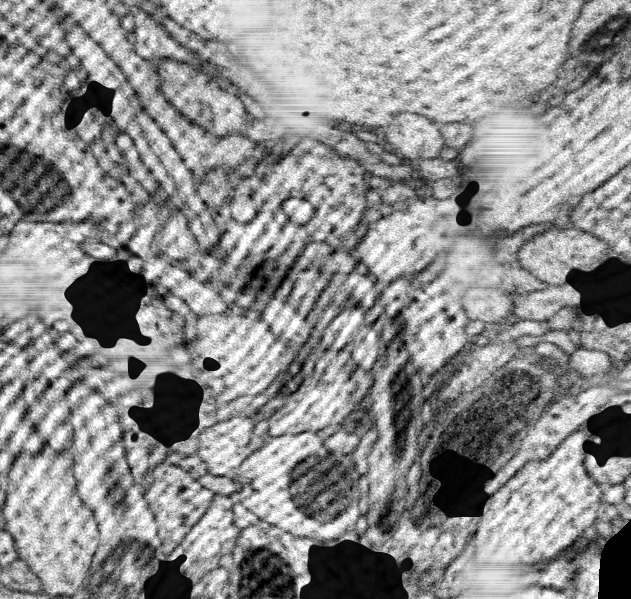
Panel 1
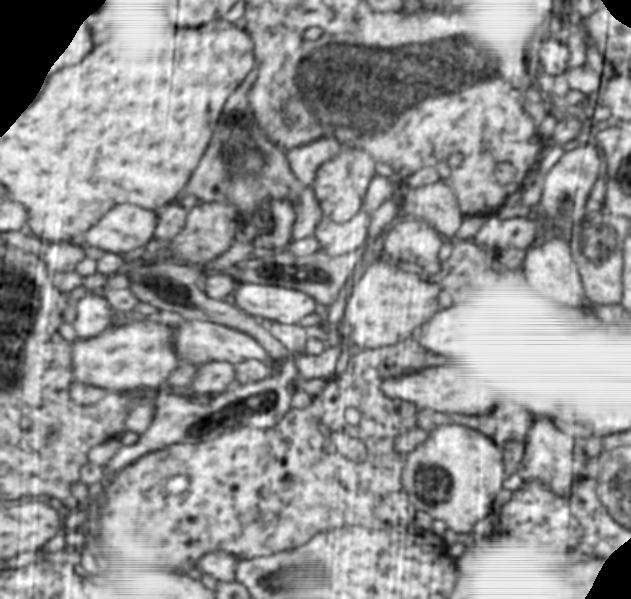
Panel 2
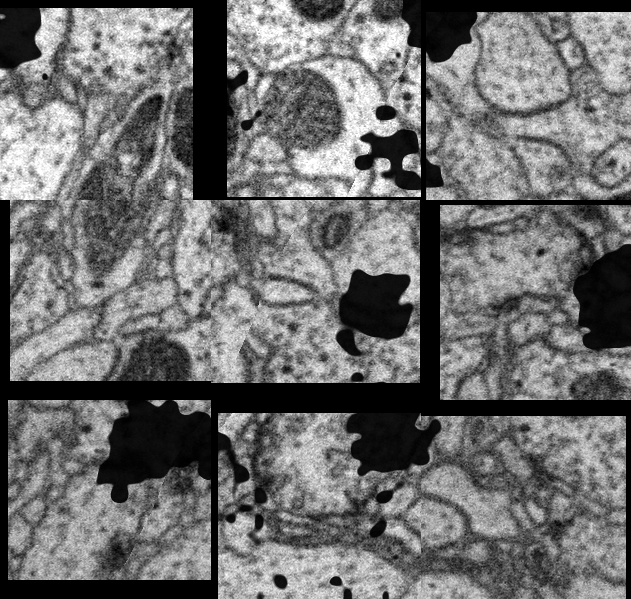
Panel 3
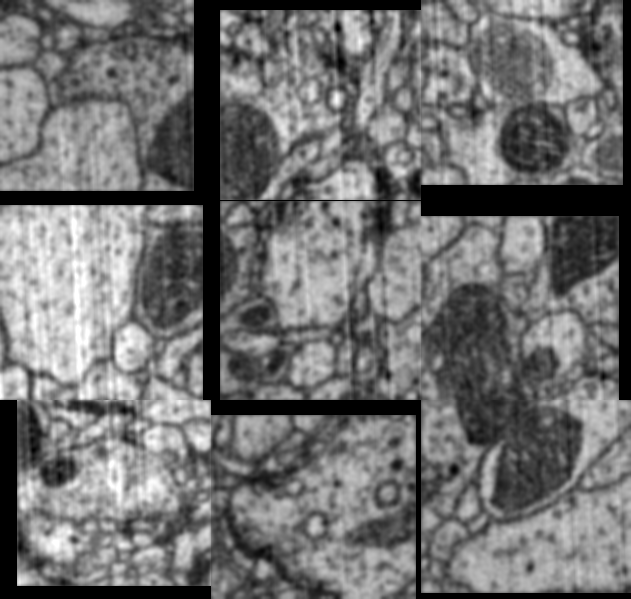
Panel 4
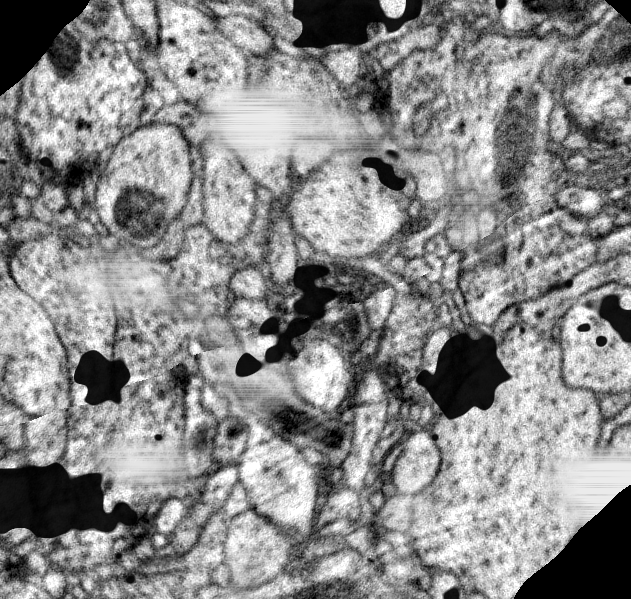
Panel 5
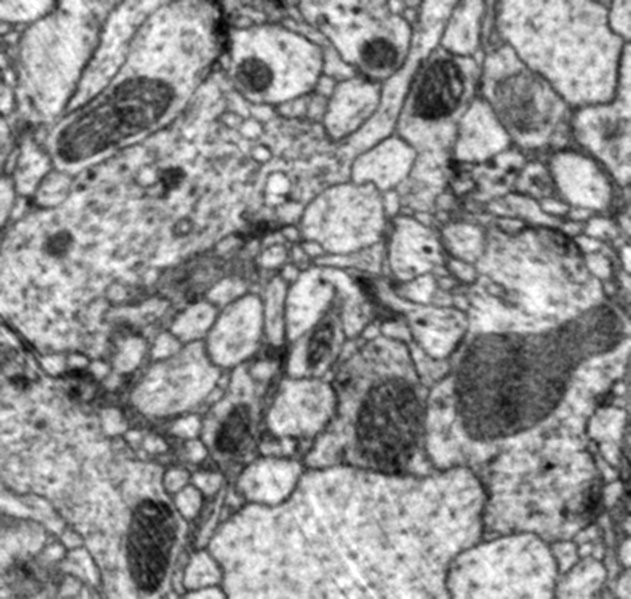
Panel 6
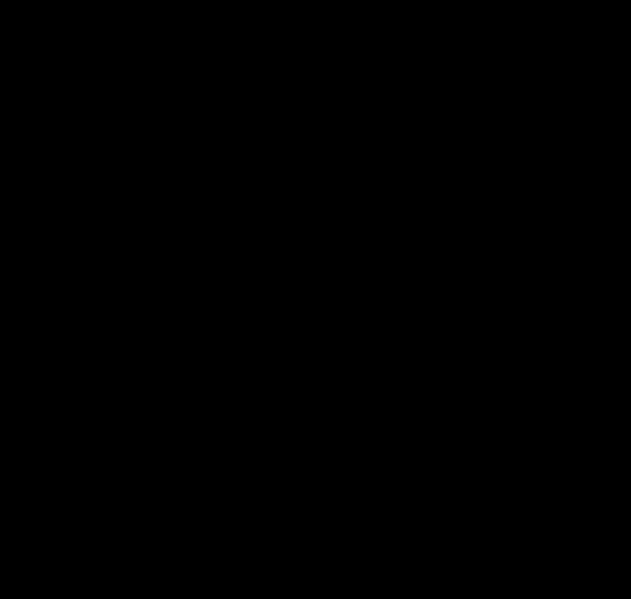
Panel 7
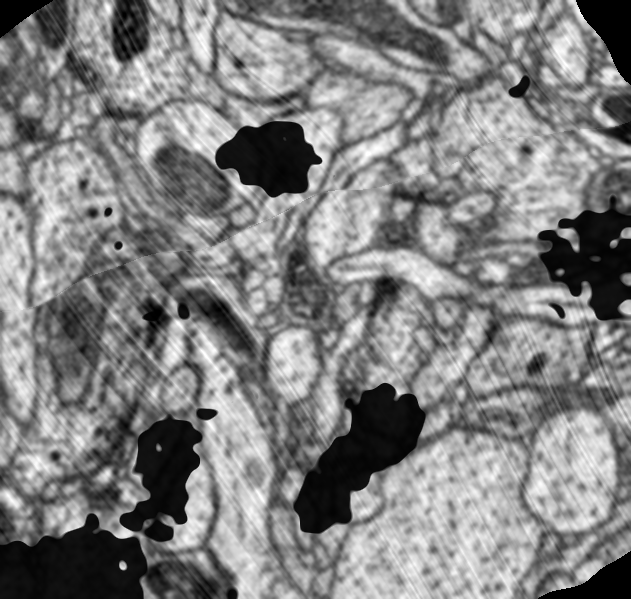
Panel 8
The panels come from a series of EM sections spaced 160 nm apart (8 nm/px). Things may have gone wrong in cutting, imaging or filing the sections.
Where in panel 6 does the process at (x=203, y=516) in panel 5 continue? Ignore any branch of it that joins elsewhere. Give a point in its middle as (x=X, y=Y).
(x=192, y=325)

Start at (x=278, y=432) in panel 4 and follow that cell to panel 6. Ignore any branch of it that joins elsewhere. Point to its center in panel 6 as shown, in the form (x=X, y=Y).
(x=168, y=389)

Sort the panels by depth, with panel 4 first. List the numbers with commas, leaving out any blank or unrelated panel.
4, 6, 2, 5, 8, 1, 3

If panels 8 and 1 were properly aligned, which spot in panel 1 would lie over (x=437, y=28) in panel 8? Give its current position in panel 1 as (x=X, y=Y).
(x=68, y=409)

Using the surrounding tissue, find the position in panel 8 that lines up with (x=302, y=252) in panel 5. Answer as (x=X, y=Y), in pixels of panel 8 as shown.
(x=292, y=255)

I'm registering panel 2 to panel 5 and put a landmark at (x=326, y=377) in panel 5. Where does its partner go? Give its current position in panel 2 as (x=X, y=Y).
(x=254, y=301)

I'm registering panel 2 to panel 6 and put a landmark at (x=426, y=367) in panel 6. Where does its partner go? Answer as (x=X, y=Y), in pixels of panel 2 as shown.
(x=307, y=175)

